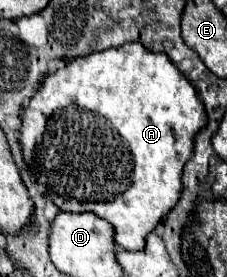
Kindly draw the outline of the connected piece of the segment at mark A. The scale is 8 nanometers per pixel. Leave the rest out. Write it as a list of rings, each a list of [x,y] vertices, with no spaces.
[[[125,43],[121,47],[113,47],[101,53],[89,53],[85,57],[77,57],[77,59],[69,59],[67,65],[63,69],[57,69],[55,73],[49,73],[37,93],[31,97],[29,105],[23,111],[23,123],[21,123],[21,137],[19,143],[23,147],[23,159],[27,163],[27,169],[39,177],[39,181],[43,179],[57,179],[55,187],[45,187],[45,195],[47,199],[51,199],[61,211],[93,211],[97,217],[109,221],[115,229],[113,241],[119,249],[125,251],[141,251],[145,247],[145,235],[151,233],[155,229],[155,225],[169,213],[169,209],[177,203],[179,193],[181,193],[181,171],[183,165],[187,163],[187,159],[191,157],[193,151],[193,137],[195,133],[207,123],[207,115],[203,109],[203,103],[197,97],[197,91],[193,89],[193,85],[185,79],[185,75],[169,61],[169,57],[165,53],[153,53],[149,49],[145,49],[141,43]]]

